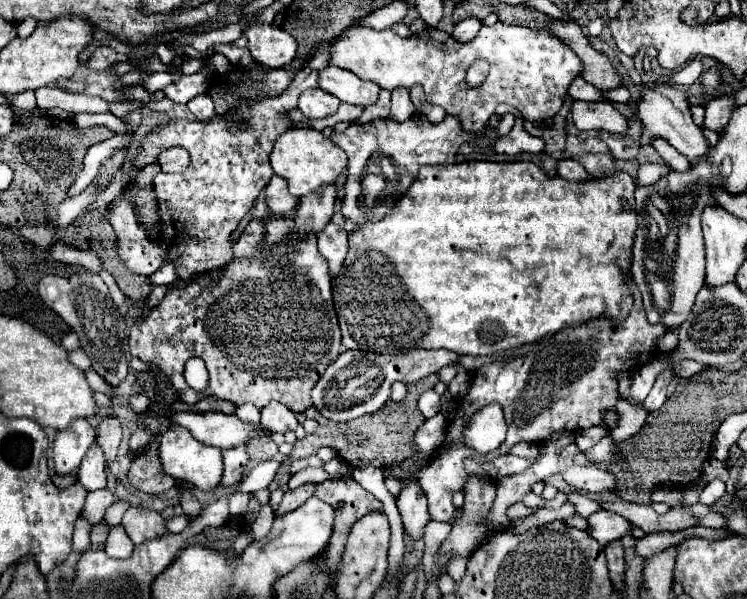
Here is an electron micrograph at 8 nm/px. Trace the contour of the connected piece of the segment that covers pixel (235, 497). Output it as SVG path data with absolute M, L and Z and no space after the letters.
M233 492L229 496L229 512L231 514L243 514L247 508L247 502L249 502L249 496L245 492Z

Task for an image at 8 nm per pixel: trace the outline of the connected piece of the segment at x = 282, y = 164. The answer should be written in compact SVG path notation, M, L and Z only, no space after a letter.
M293 128L281 134L275 140L273 152L269 156L271 168L277 176L285 178L289 182L289 192L297 198L317 192L317 188L323 188L327 184L335 184L341 172L347 168L347 156L341 148L337 148L329 138L325 138L315 128Z

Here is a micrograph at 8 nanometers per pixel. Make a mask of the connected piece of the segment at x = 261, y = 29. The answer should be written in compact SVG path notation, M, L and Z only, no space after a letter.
M253 24L243 36L249 40L251 56L267 68L283 68L295 58L297 40L277 26Z

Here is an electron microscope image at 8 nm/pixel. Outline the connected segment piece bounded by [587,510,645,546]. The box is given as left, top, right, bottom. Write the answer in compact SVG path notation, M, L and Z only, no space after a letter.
M599 510L597 514L591 514L587 518L587 522L589 522L589 534L603 546L607 546L615 540L621 540L627 534L631 534L635 538L645 534L641 528L633 526L629 520L625 520L623 516L619 516L615 512L609 512L609 510Z

